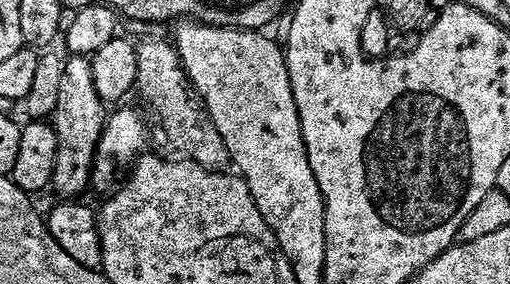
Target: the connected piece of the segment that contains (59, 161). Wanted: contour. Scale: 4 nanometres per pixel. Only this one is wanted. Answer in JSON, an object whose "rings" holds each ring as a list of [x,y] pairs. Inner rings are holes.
{"rings":[[[68,55],[63,61],[57,106],[49,117],[57,134],[57,158],[53,162],[50,187],[59,198],[75,198],[78,192],[88,191],[91,169],[95,163],[95,148],[107,123],[109,112],[93,86],[93,70],[88,57]]]}

